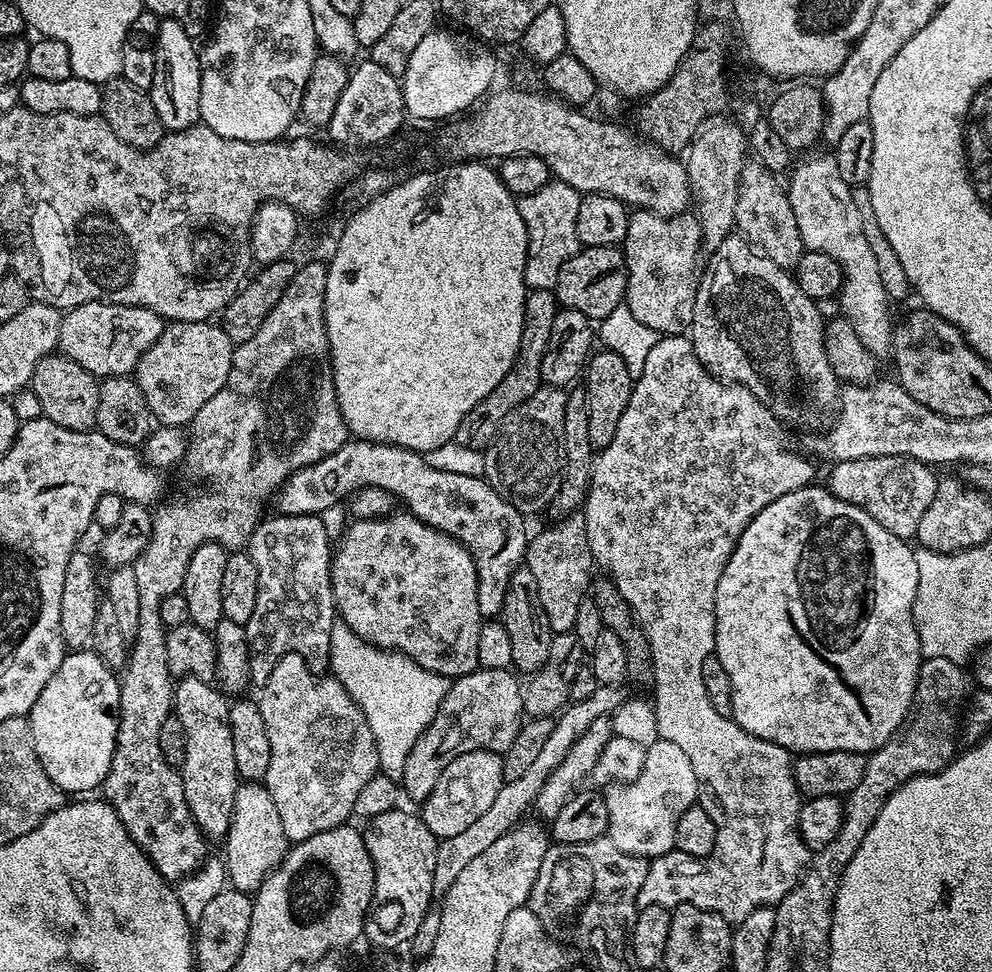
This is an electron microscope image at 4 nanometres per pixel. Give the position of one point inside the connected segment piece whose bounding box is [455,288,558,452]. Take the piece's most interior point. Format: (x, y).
(480, 427)

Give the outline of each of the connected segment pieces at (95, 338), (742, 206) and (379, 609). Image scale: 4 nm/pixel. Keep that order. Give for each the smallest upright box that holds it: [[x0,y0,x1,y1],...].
[[58,302,165,377],[734,162,806,270],[332,510,480,676]]

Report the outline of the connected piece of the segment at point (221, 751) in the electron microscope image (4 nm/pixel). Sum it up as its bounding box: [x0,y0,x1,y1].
[174,676,238,842]

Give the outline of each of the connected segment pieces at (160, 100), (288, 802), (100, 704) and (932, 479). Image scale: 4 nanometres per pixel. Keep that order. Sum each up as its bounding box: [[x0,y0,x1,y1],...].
[[150,19,201,132],[258,654,380,841],[28,650,120,794],[826,456,937,541]]

